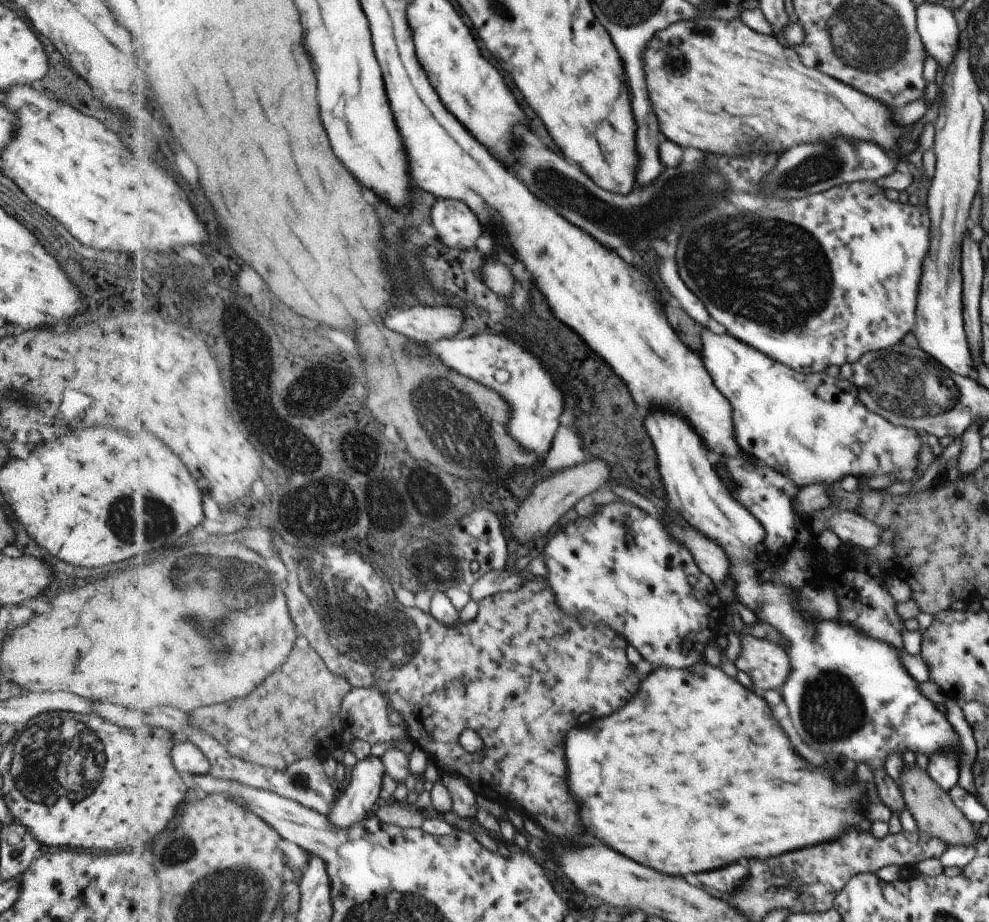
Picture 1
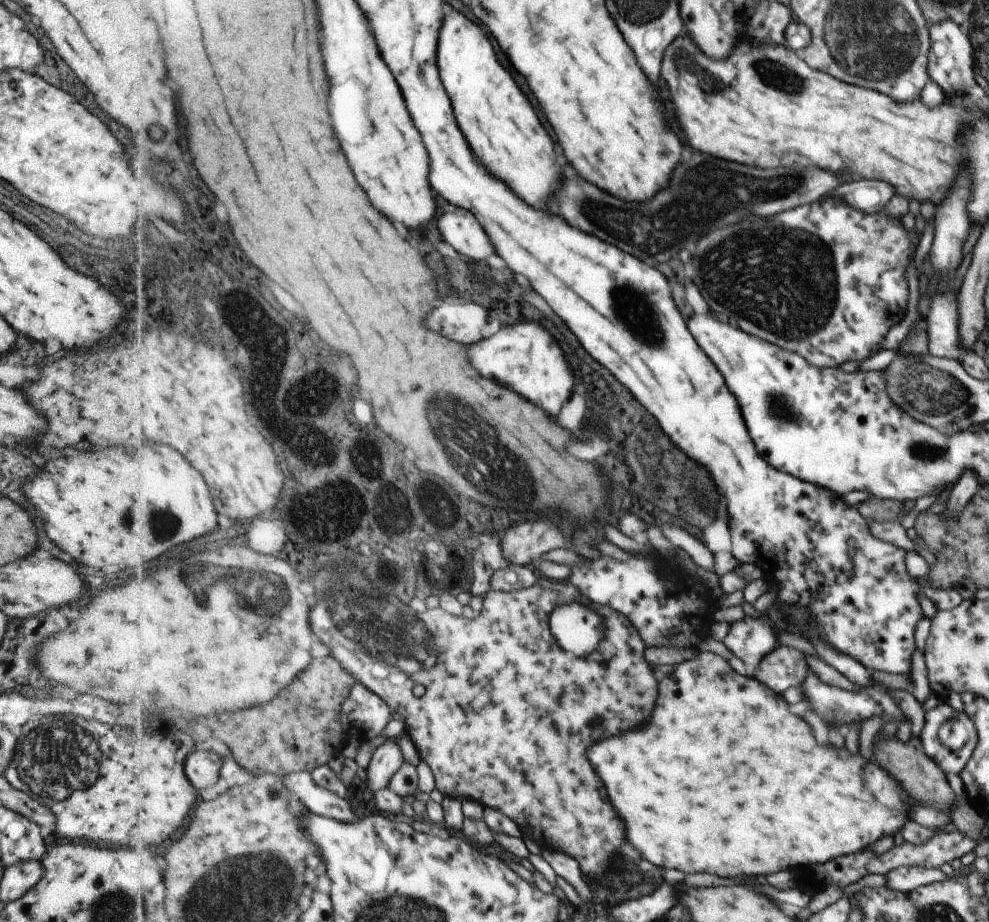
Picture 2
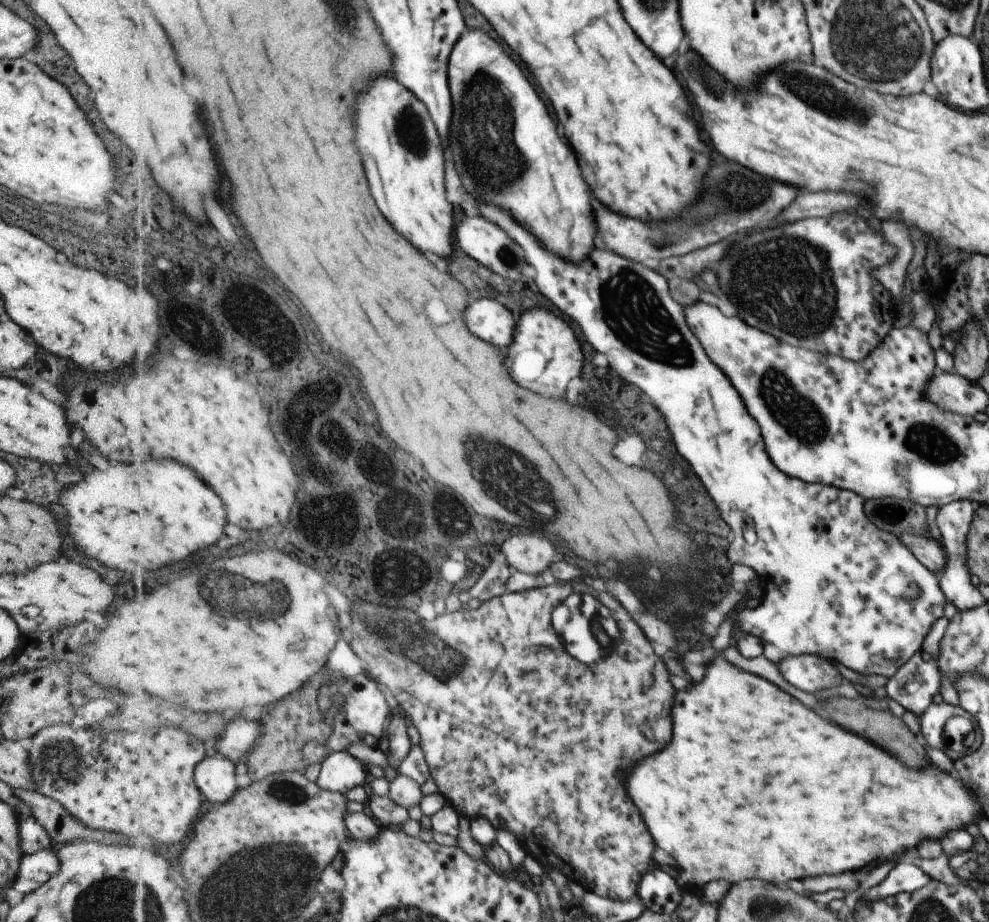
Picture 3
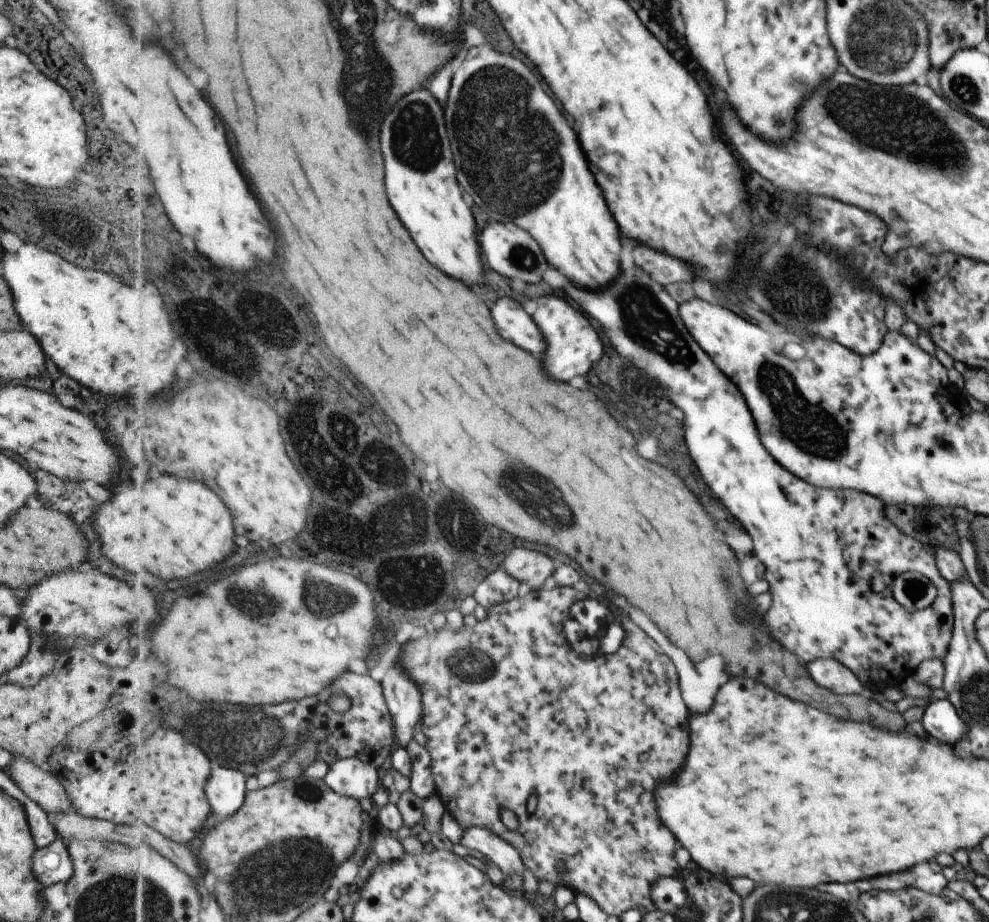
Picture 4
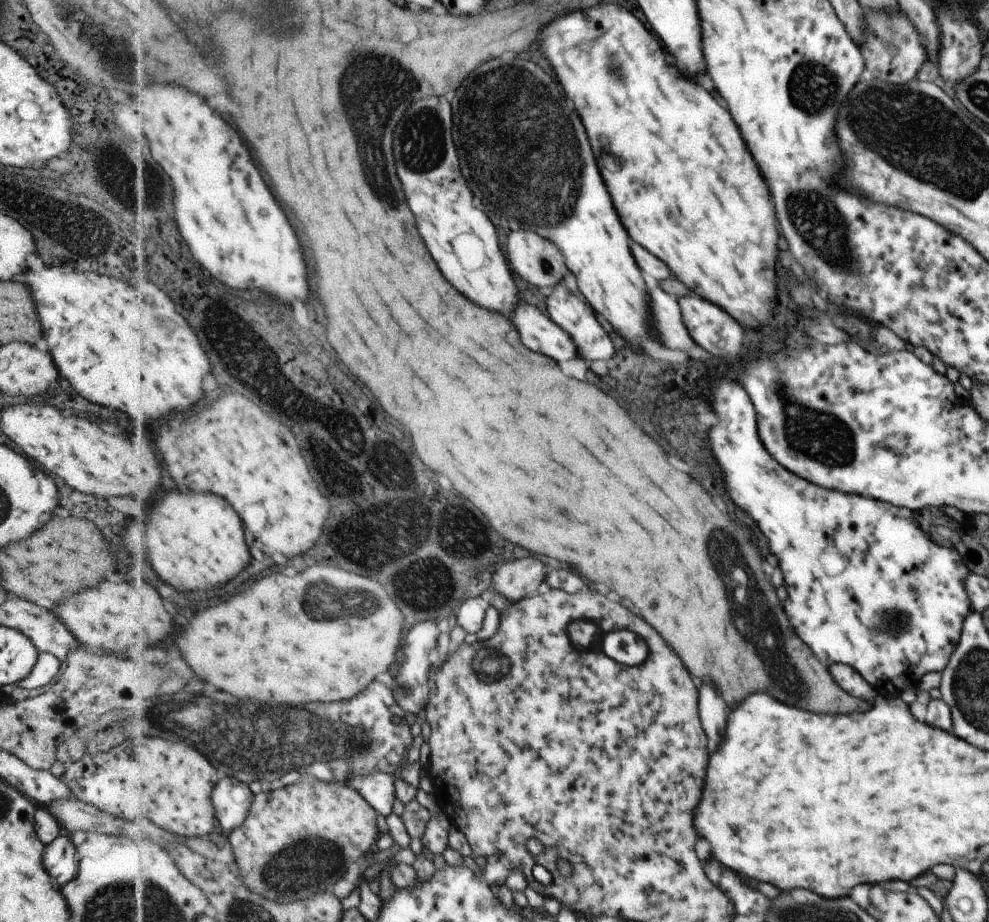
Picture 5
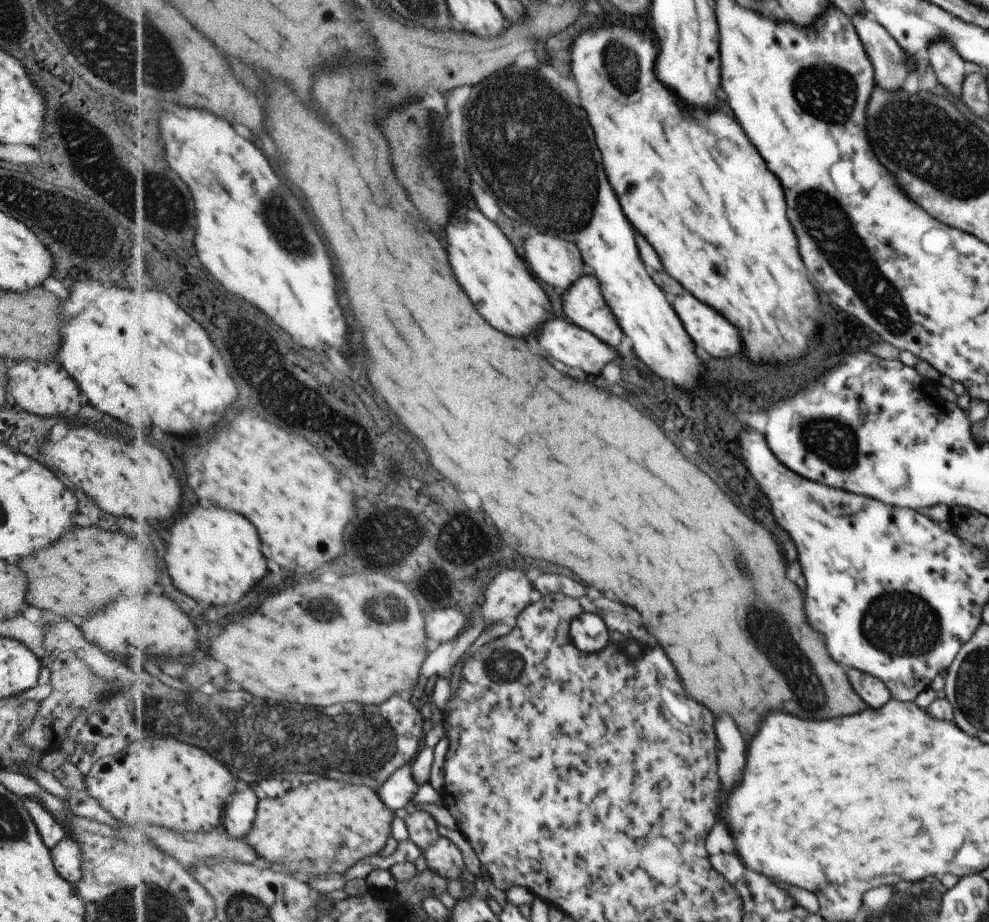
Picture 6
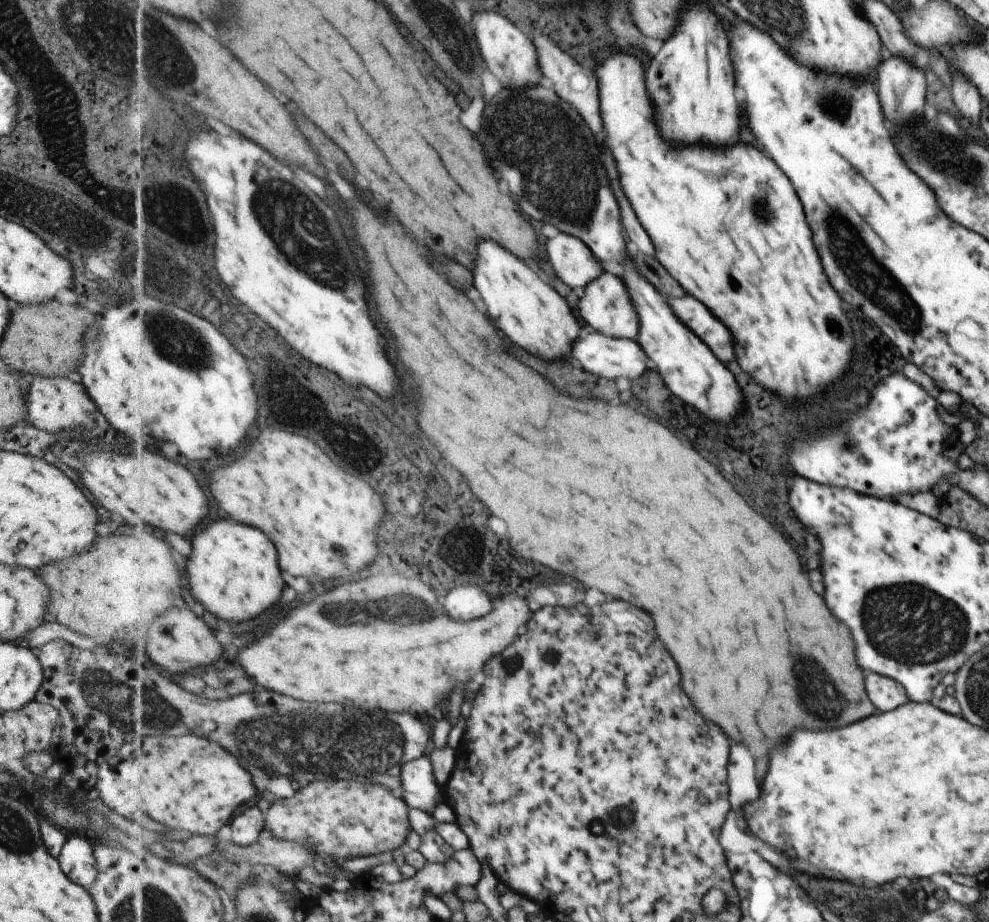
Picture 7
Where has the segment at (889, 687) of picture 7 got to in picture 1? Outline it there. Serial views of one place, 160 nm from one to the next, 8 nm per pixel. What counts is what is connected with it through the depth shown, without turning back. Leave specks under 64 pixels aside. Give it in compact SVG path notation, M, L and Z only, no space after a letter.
M745 636L741 642L740 656L733 662L745 672L761 690L781 688L791 672L791 658L783 646L769 640Z

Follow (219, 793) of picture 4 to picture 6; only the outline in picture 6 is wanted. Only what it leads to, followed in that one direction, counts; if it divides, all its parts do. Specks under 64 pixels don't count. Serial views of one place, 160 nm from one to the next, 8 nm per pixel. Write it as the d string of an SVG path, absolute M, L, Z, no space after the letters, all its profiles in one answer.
M249 788L245 792L237 792L231 804L227 805L226 819L223 827L230 837L245 839L253 830L258 813L257 794Z

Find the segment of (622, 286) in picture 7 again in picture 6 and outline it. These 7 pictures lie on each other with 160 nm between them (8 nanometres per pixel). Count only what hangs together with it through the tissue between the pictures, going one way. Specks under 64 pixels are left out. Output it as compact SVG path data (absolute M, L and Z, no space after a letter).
M585 275L565 294L567 318L602 341L619 348L621 340L627 336L611 310L597 275Z

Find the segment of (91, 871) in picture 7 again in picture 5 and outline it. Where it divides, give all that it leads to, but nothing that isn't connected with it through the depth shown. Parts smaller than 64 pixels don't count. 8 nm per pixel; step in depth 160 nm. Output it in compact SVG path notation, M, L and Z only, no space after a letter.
M57 835L49 844L44 845L43 866L45 872L59 886L63 886L76 875L76 852L69 838Z

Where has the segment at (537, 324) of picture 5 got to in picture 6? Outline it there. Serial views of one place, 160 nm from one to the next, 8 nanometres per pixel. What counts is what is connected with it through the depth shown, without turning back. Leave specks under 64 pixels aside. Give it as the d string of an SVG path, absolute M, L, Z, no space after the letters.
M563 318L547 322L543 332L539 332L539 342L545 344L545 348L551 350L553 356L559 362L563 362L567 366L573 366L573 368L581 368L587 374L595 374L597 376L597 374L601 374L601 370L607 364L617 364L617 366L623 364L623 356L613 346L609 346L609 343L602 341L601 338L596 337L592 332L583 330L576 324L565 322Z

